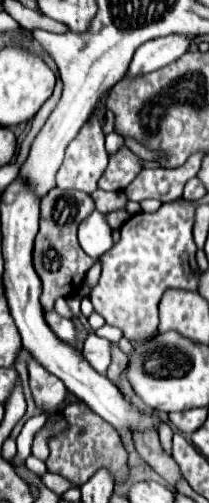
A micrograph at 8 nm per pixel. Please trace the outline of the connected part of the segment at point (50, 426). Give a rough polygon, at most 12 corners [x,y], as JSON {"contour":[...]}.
{"contour":[[35,358],[27,360],[33,400],[45,426],[33,454],[47,460],[49,440],[67,430],[69,390]]}

